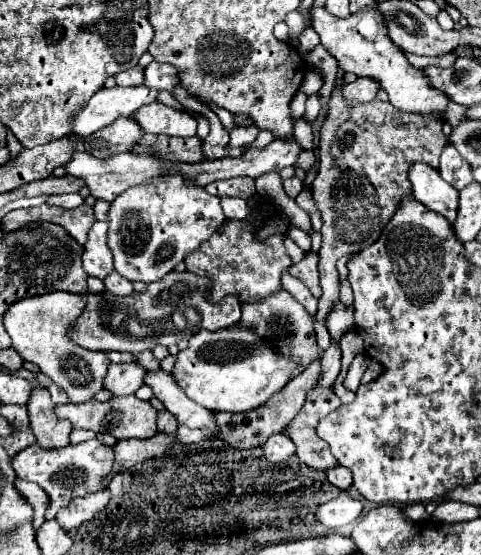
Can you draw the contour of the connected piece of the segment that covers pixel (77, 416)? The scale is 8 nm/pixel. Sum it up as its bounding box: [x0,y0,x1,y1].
[55,396,157,440]

